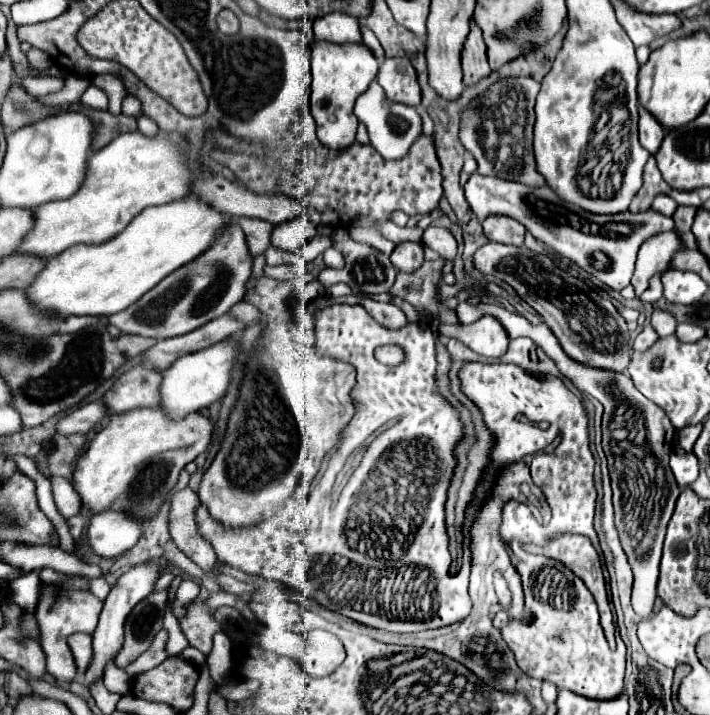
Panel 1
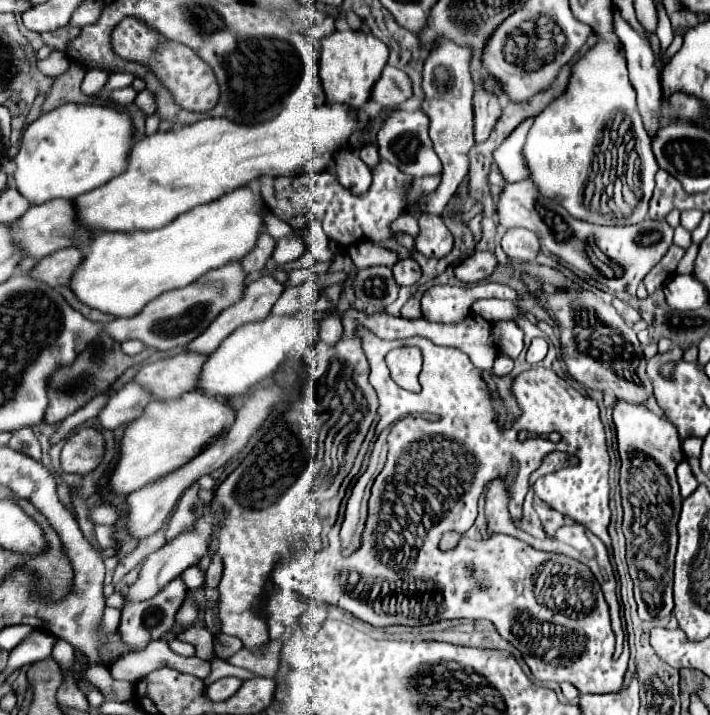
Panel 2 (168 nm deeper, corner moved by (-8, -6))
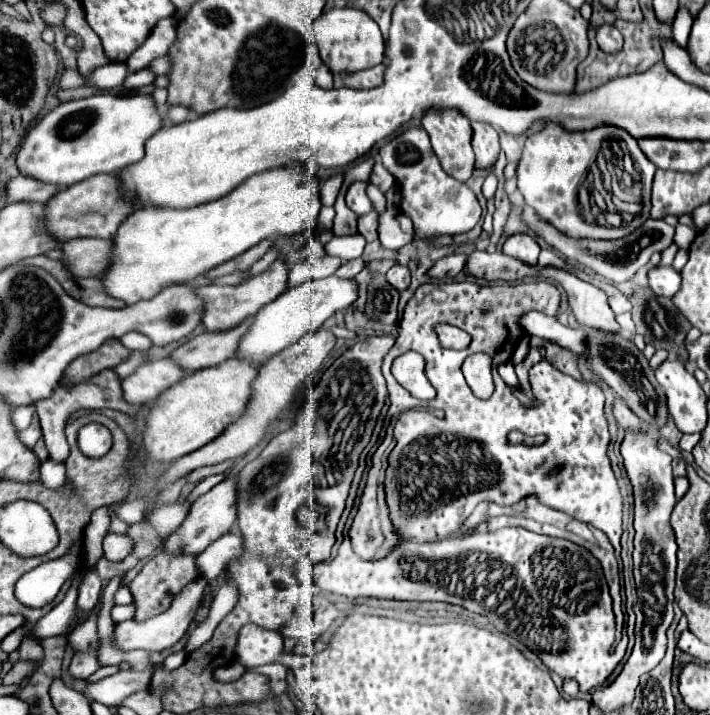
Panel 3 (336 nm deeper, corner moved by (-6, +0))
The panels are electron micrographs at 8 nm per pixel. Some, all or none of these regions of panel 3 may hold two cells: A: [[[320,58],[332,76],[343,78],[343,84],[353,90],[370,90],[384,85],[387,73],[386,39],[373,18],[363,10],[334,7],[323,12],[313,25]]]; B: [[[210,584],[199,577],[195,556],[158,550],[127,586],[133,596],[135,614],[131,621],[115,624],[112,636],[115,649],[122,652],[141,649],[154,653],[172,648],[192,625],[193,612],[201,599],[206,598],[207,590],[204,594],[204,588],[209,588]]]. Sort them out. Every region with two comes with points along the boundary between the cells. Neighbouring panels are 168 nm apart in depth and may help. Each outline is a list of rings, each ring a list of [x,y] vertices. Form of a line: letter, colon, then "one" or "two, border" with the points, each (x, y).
A: two, border (385, 60), (366, 69), (345, 74), (342, 77)
B: two, border (198, 577), (190, 581), (172, 599), (167, 608), (158, 615), (144, 621), (133, 620)

